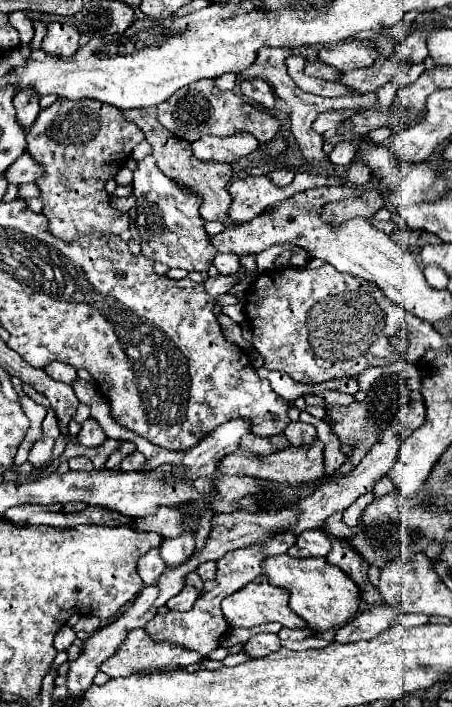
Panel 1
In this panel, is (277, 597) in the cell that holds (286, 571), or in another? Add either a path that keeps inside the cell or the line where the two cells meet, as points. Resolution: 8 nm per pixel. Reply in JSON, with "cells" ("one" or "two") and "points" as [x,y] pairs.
{"cells":"two","points":[[261,574],[265,574],[268,577],[268,582],[271,582],[274,586],[281,586],[288,590],[290,593],[290,608],[298,616]]}

